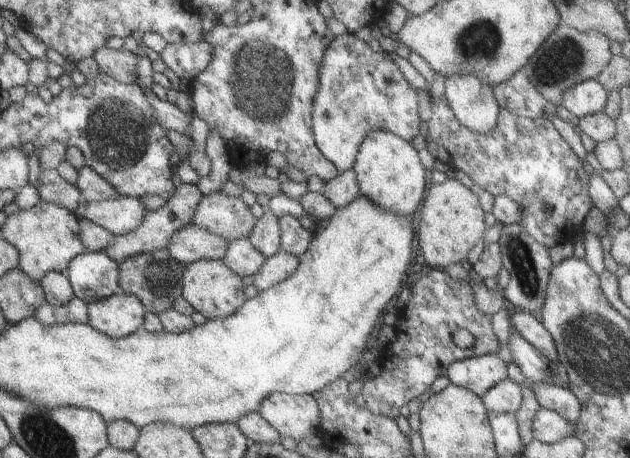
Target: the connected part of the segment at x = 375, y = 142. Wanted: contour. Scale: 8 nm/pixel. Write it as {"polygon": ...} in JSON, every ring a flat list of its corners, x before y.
{"polygon":[[371,129,359,143,352,166,359,195,397,215,411,216,425,191,425,169,411,143,383,129]]}

